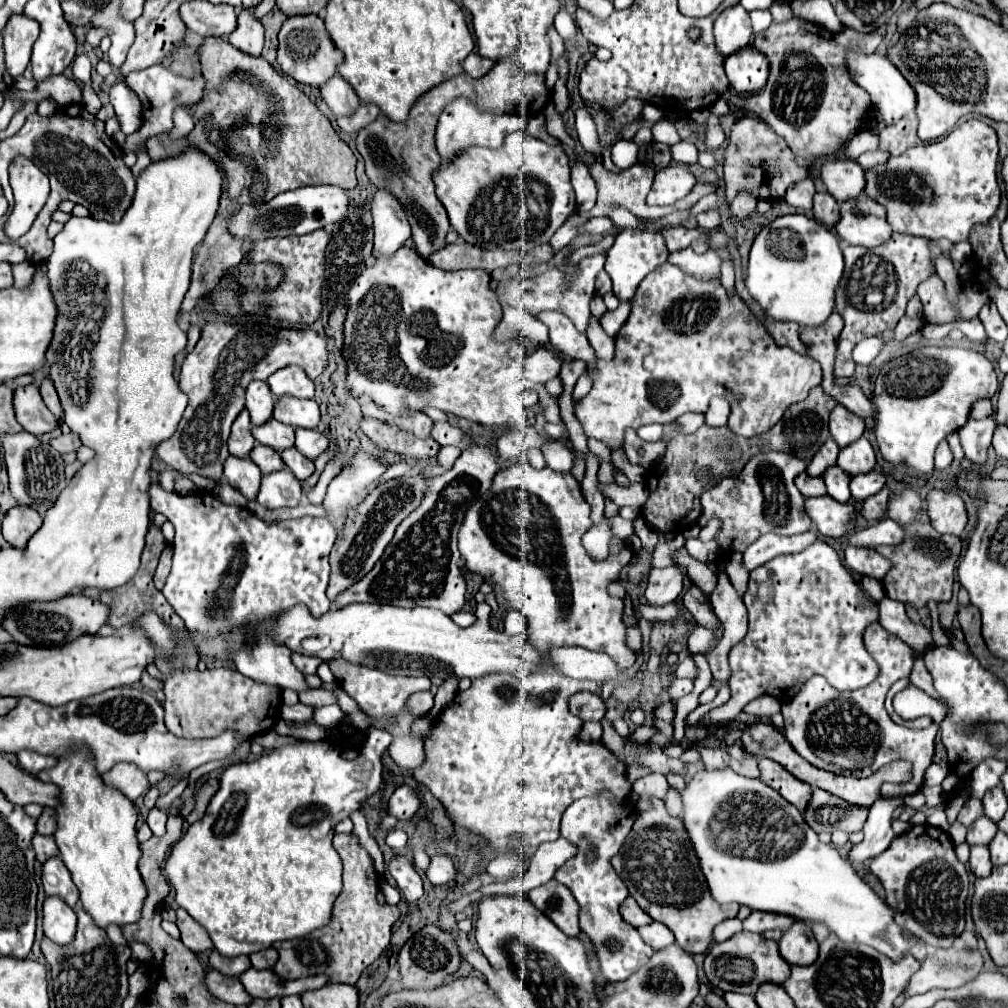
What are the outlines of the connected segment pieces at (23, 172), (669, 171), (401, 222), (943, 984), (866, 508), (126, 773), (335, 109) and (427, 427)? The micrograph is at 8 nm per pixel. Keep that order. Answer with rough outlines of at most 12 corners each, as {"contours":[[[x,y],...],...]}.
{"contours":[[[25,157],[11,163],[11,239],[27,233],[49,197],[49,179]],[[687,167],[657,171],[646,203],[673,205],[697,179]],[[399,199],[371,201],[375,251],[389,257],[411,237]],[[935,949],[907,997],[955,989],[983,969],[979,951]],[[889,489],[863,503],[863,517],[867,521],[883,519],[889,501]],[[115,765],[103,783],[131,801],[149,787],[135,765]],[[337,73],[321,97],[335,117],[349,117],[361,105]],[[423,413],[397,417],[401,429],[418,437],[431,437],[433,419]]]}

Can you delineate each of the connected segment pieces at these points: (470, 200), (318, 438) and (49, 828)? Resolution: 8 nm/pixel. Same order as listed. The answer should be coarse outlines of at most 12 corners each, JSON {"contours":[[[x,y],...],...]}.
{"contours":[[[515,131],[435,173],[451,227],[543,245],[575,213],[561,147]],[[297,429],[297,451],[315,461],[329,447],[317,429]],[[45,807],[37,819],[37,833],[53,835],[57,829],[55,809]]]}

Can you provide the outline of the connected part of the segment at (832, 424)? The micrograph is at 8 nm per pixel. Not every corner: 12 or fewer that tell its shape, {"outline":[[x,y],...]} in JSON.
{"outline":[[843,405],[829,419],[829,431],[843,449],[863,435],[865,423]]}

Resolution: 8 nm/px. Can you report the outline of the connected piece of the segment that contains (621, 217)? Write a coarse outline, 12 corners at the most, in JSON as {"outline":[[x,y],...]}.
{"outline":[[613,209],[611,221],[621,229],[645,231],[641,219],[627,209]]}

